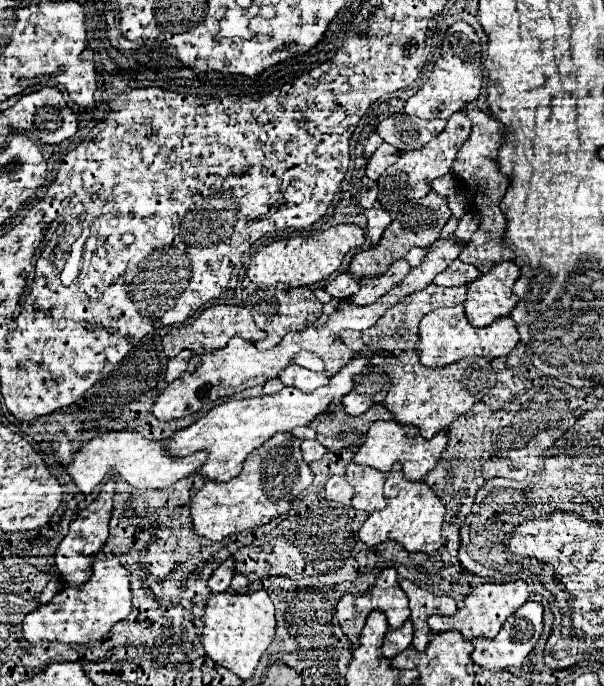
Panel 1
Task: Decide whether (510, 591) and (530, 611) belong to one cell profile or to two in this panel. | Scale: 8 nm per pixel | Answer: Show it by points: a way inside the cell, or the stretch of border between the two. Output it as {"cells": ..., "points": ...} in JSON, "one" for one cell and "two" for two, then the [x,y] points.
{"cells":"two","points":[[473,641],[479,636],[494,638],[503,627],[505,620],[510,615],[513,615],[525,602],[528,602],[528,600]]}

